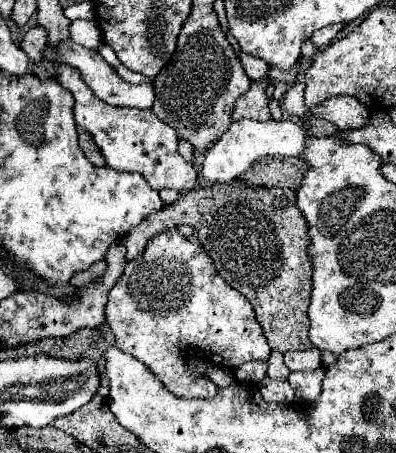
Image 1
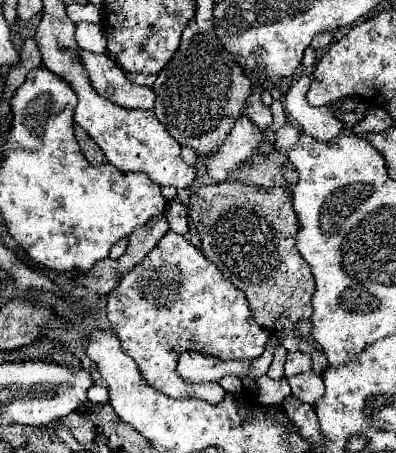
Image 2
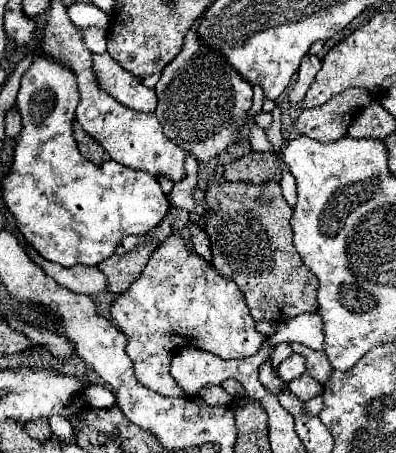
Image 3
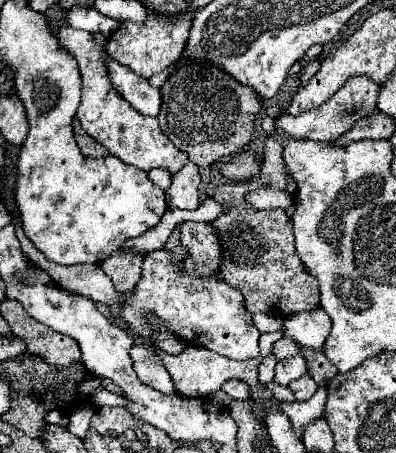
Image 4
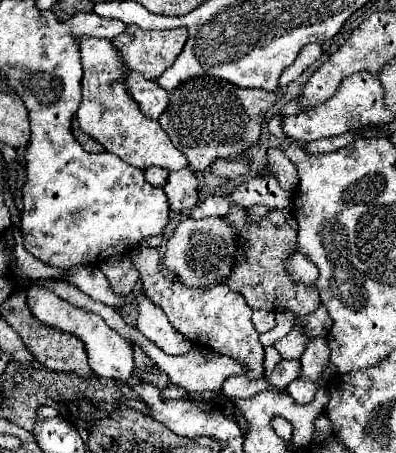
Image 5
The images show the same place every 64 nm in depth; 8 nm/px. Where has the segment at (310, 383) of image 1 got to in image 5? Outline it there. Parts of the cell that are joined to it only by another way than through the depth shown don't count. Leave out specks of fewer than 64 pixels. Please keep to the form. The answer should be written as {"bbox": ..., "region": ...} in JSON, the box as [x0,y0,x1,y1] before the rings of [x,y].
{"bbox":[288,380,316,404],"region":[[[292,380],[292,384],[288,384],[288,394],[298,402],[298,404],[310,404],[316,396],[316,386],[310,380]]]}

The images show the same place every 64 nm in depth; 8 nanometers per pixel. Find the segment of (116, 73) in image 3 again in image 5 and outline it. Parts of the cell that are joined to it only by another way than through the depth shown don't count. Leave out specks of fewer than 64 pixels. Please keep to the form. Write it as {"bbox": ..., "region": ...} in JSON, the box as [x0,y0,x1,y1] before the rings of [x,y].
{"bbox":[126,72,170,120],"region":[[[130,72],[128,78],[126,78],[126,84],[130,88],[130,94],[140,104],[140,110],[150,120],[158,120],[160,114],[170,104],[170,94],[164,88],[160,88],[160,84],[152,82],[152,80],[146,80],[138,72]]]}

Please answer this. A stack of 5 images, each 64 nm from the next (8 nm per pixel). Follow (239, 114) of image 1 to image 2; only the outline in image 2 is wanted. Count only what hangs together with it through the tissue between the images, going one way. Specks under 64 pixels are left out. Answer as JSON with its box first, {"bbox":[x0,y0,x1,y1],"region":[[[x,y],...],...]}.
{"bbox":[244,88,272,128],"region":[[[254,88],[252,98],[248,98],[248,106],[244,108],[244,114],[258,126],[258,128],[268,128],[272,124],[272,112],[270,108],[266,108],[260,100],[260,92],[262,88]]]}

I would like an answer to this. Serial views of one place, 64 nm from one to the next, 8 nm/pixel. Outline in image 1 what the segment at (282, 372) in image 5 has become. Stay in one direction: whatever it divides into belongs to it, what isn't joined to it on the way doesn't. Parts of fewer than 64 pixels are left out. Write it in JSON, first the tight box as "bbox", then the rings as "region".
{"bbox":[284,348,322,372],"region":[[[312,348],[306,352],[286,352],[284,364],[290,372],[302,372],[302,370],[316,370],[322,366],[320,362],[320,350]]]}

